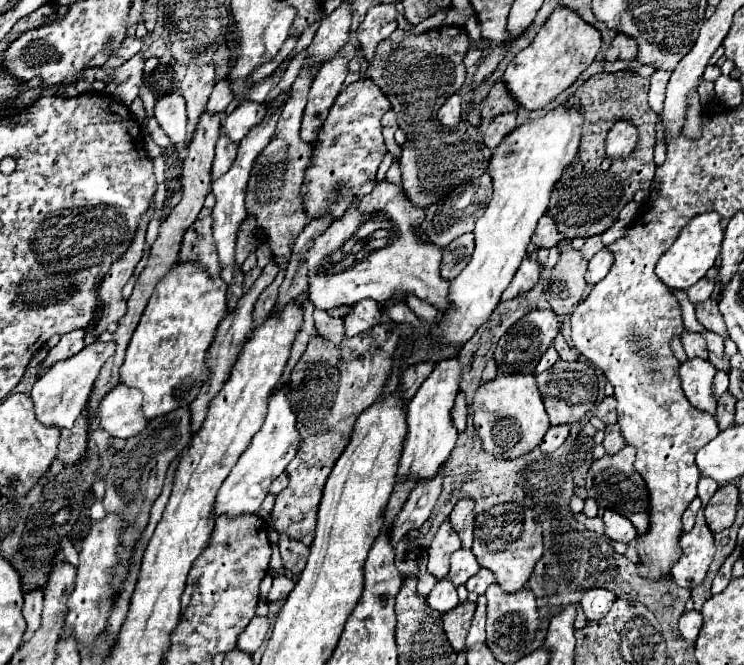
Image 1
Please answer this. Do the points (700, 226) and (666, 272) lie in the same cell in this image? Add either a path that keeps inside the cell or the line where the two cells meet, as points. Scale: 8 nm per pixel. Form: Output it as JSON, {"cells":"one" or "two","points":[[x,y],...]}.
{"cells":"one","points":[[686,240],[679,247]]}

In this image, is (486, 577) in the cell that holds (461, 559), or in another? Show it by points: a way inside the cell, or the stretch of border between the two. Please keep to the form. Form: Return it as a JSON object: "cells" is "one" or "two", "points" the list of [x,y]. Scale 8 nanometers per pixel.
{"cells":"two","points":[[465,584],[472,576],[474,576],[474,574],[477,574],[480,571],[481,567]]}

